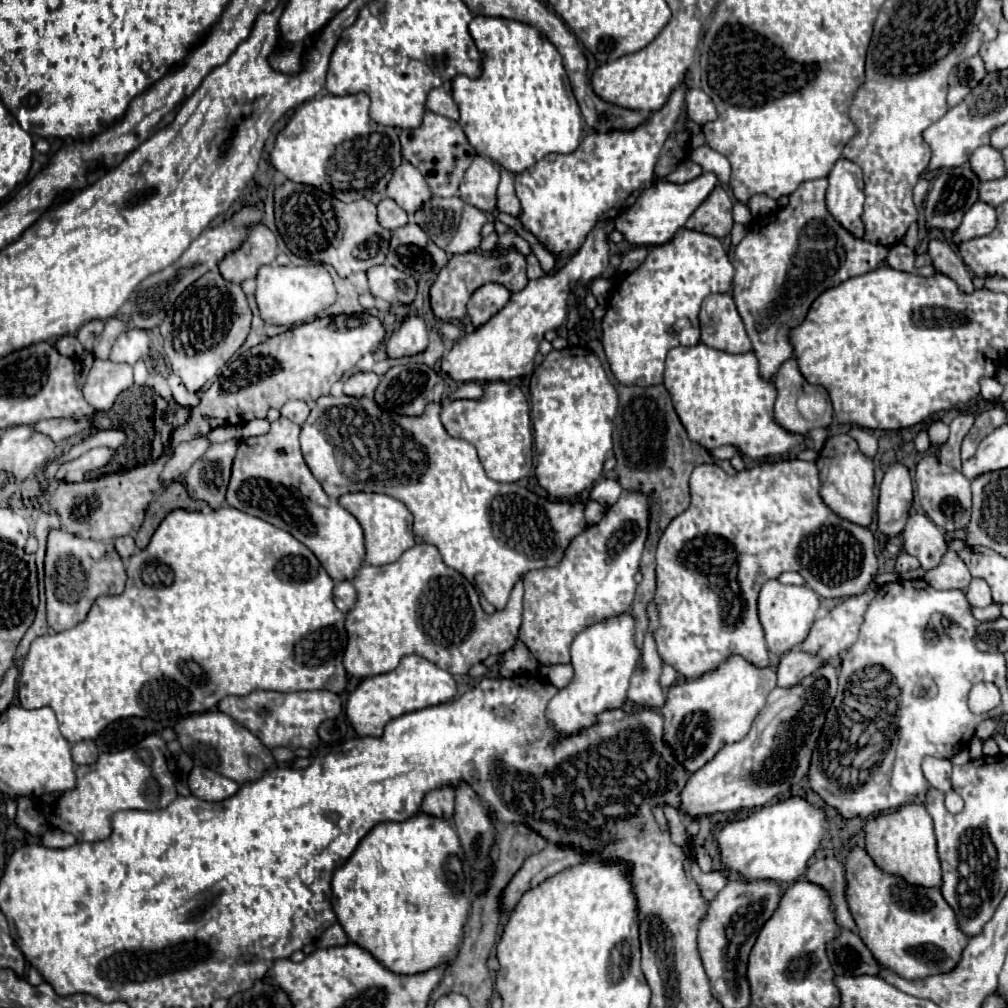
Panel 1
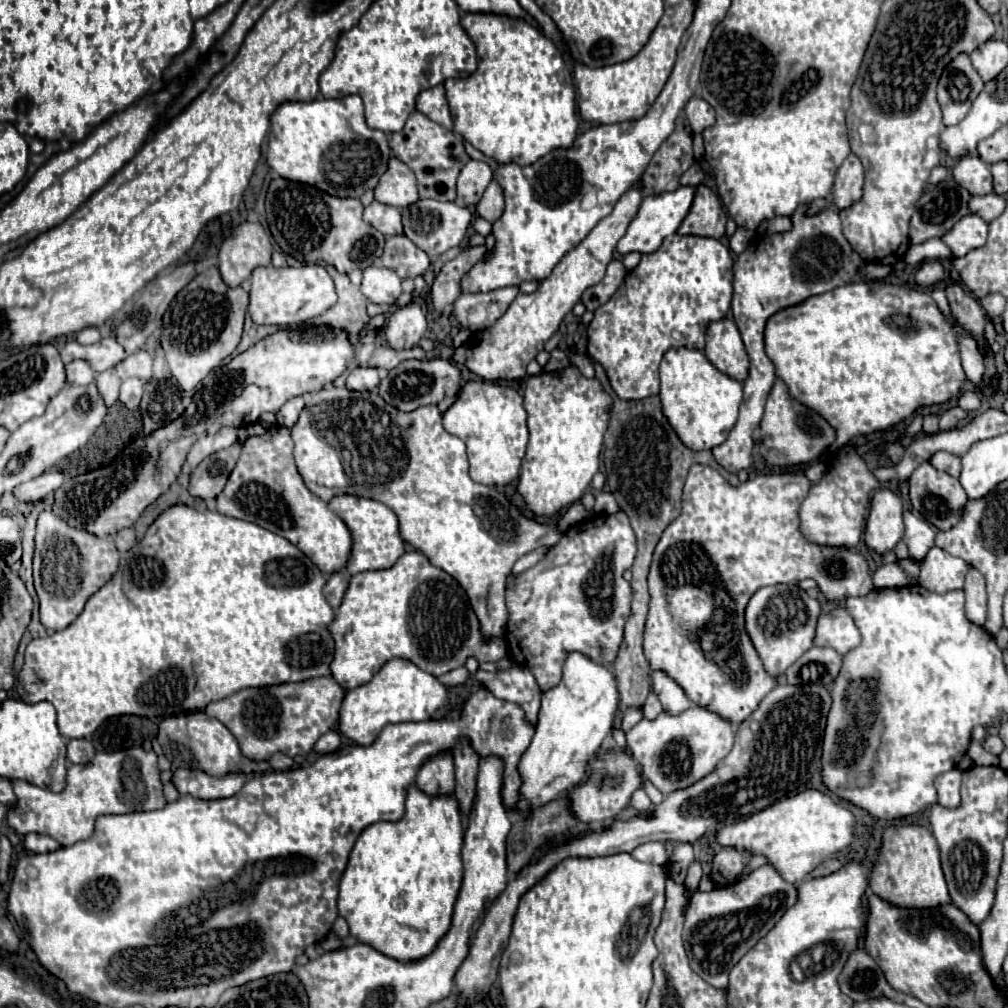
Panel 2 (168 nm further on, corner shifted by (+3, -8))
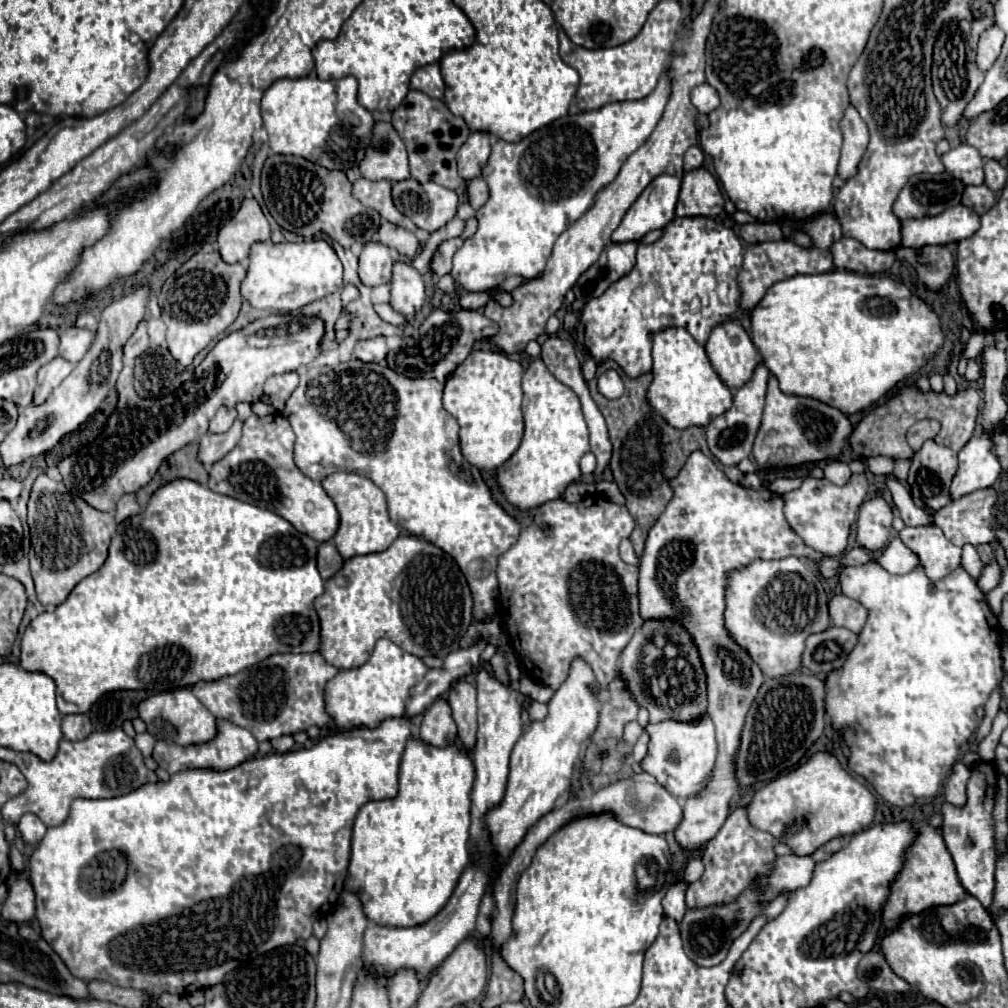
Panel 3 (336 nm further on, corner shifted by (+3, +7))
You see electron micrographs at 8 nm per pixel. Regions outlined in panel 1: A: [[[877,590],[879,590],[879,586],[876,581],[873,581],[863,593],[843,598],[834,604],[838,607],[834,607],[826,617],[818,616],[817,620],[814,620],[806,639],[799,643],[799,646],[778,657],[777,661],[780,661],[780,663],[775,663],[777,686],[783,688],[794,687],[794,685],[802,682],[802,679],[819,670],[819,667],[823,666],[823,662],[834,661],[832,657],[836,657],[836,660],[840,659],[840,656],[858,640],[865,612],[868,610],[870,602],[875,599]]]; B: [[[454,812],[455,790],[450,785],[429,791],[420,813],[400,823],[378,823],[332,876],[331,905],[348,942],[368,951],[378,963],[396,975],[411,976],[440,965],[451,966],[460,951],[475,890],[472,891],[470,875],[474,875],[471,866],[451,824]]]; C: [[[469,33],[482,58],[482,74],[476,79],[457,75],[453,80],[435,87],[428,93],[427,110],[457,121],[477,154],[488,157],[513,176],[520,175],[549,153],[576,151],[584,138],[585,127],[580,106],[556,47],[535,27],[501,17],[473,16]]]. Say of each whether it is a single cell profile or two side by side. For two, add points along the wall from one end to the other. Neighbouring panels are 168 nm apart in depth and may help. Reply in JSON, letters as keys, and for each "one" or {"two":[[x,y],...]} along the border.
{"A":{"two":[[799,646],[801,650],[817,655],[823,661]]},"B":{"two":[[421,812],[431,816],[446,818],[450,821]]},"C":{"two":[[451,81],[451,93],[458,109],[457,120]]}}

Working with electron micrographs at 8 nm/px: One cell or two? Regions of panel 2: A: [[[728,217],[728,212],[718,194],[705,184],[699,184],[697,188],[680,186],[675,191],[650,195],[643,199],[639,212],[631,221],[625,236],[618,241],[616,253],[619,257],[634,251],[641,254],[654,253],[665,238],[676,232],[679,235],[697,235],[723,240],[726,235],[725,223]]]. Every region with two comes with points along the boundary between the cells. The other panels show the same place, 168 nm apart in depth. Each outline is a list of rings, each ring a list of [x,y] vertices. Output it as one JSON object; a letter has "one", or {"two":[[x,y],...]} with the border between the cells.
{"A":{"two":[[695,188],[692,202],[676,229],[677,231]]}}

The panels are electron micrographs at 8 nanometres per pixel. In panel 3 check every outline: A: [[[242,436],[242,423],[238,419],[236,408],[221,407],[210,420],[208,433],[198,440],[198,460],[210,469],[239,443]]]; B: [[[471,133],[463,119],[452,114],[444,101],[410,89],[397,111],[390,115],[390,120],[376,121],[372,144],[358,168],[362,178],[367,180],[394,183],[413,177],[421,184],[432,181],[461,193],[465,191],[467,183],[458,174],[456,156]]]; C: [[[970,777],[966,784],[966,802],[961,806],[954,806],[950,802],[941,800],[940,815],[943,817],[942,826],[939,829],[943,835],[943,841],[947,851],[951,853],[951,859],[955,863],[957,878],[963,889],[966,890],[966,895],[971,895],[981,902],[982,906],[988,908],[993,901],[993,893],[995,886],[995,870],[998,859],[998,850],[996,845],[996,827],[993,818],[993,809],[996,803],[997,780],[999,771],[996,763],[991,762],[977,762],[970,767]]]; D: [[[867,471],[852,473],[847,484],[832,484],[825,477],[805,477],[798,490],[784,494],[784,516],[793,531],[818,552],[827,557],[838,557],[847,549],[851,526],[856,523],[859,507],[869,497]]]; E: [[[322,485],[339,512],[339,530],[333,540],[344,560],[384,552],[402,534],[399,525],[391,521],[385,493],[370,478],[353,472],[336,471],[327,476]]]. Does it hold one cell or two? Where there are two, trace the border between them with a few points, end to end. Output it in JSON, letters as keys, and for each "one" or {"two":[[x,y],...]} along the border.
{"A":{"two":[[237,419],[221,433],[208,433]]},"B":{"two":[[390,119],[392,127],[403,141],[407,153],[410,176]]},"C":"one","D":"one","E":"one"}

